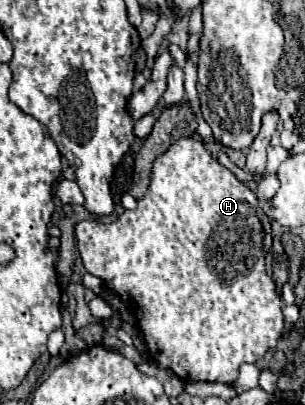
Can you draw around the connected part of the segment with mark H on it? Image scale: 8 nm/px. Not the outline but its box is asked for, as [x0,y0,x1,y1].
[76,139,284,385]

